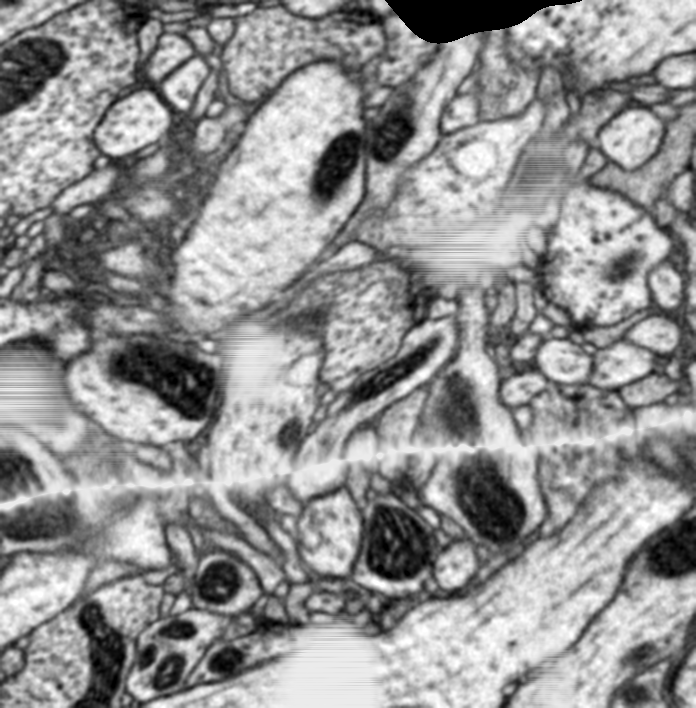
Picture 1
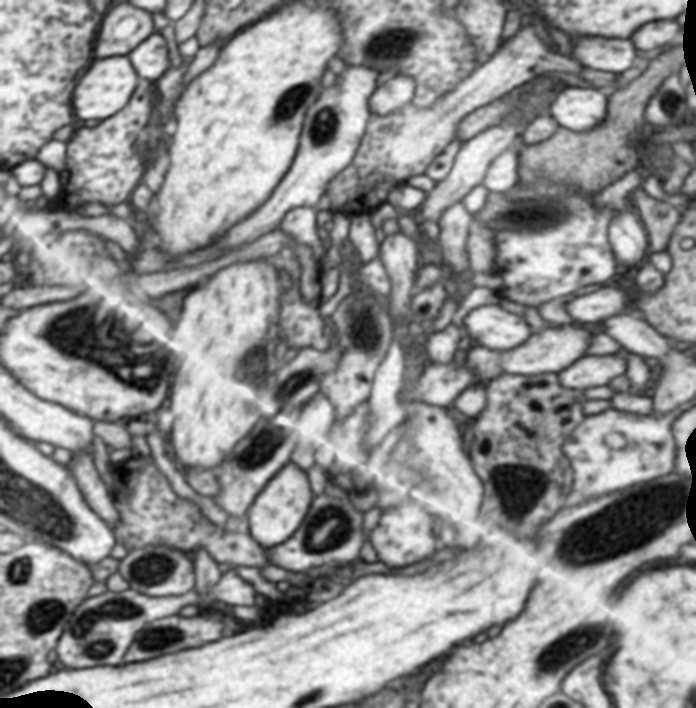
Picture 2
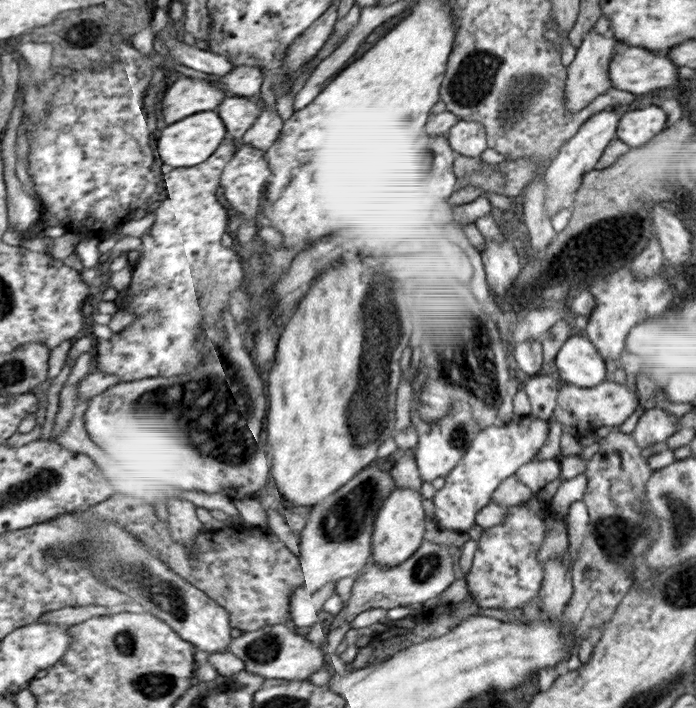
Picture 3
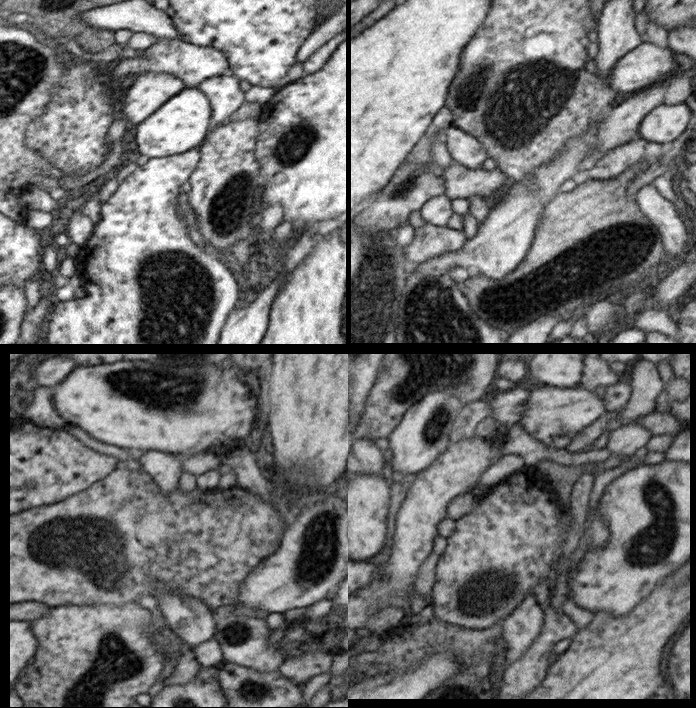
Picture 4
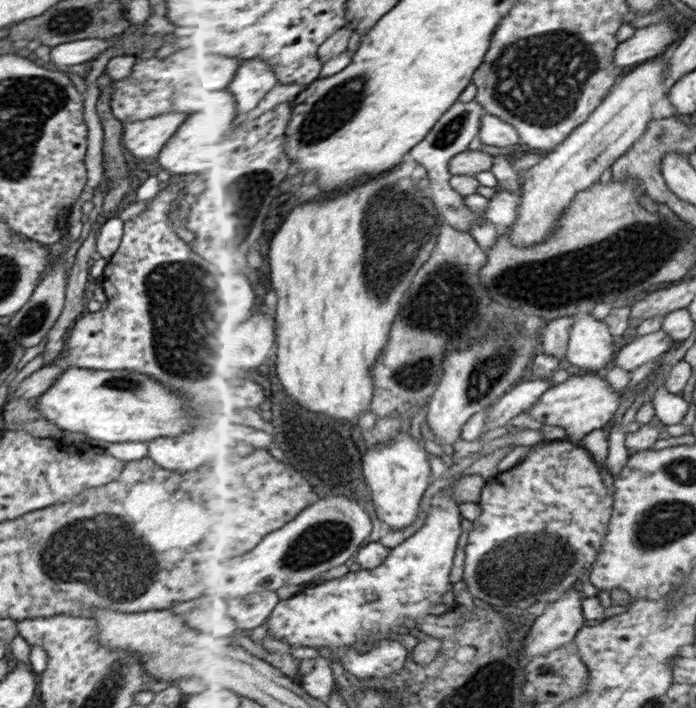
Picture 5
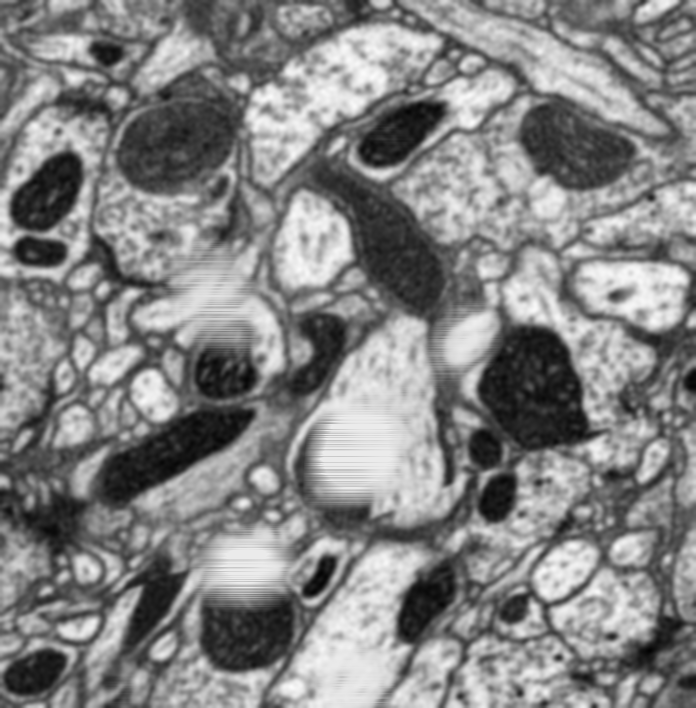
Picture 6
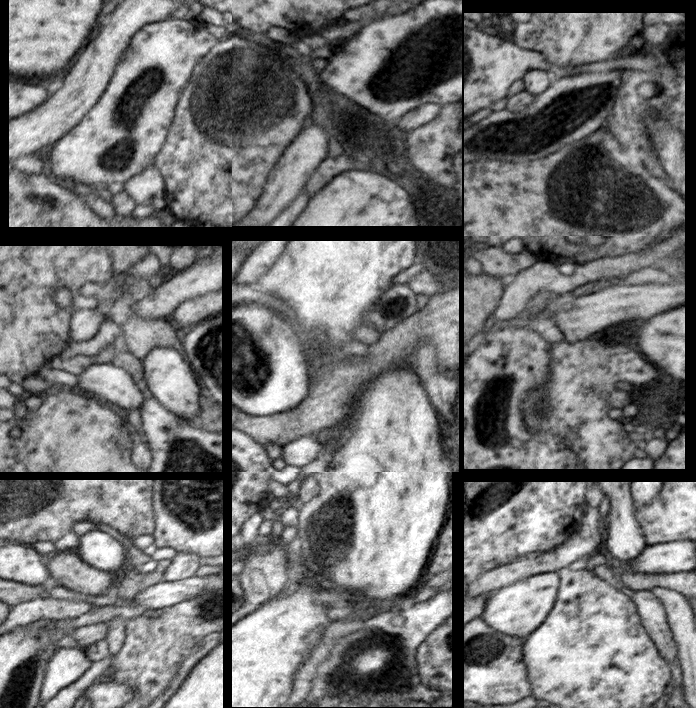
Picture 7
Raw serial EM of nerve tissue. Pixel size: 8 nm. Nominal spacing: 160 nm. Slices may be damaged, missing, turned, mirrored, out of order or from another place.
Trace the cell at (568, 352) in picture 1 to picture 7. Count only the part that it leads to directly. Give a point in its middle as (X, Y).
(167, 375)

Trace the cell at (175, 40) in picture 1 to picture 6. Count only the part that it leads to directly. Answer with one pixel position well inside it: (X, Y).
(635, 549)

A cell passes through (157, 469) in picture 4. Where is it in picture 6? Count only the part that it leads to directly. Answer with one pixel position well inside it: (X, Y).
(551, 384)

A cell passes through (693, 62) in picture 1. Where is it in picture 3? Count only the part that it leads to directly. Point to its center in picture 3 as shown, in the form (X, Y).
(636, 70)

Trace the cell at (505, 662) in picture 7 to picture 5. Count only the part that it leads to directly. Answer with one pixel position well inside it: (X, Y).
(254, 81)

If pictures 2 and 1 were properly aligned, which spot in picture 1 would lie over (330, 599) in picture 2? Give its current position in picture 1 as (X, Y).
(391, 631)

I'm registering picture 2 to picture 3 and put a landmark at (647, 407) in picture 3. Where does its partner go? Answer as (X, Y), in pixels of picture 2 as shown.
(571, 364)

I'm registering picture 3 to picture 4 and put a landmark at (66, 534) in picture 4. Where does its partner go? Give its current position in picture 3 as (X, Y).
(82, 549)

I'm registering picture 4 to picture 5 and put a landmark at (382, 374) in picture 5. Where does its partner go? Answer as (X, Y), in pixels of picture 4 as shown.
(358, 394)

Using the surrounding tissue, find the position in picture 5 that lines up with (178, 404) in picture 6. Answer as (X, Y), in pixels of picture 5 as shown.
(562, 320)

